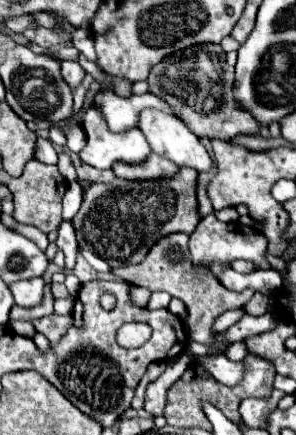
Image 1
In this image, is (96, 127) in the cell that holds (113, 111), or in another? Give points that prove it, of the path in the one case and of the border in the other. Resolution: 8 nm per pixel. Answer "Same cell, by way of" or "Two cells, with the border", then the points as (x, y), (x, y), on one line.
Two cells, with the border (91, 107), (94, 107), (103, 114), (103, 119), (112, 132), (124, 133), (138, 127)

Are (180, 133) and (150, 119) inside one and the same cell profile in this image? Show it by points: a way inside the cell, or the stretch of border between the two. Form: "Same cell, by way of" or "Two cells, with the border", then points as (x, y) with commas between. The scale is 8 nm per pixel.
Same cell, by way of (151, 127)

